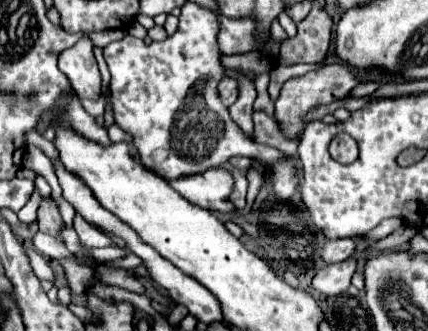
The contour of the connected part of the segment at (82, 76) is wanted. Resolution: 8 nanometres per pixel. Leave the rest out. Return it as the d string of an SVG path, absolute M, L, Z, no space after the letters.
M82 38L72 48L64 50L58 60L60 70L68 76L78 98L96 100L102 94L102 76L92 52L90 40Z

